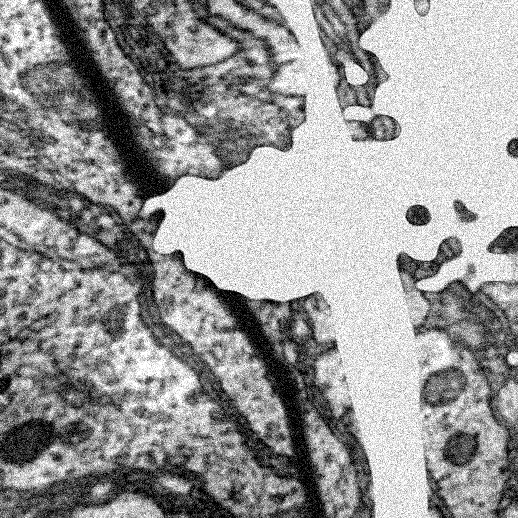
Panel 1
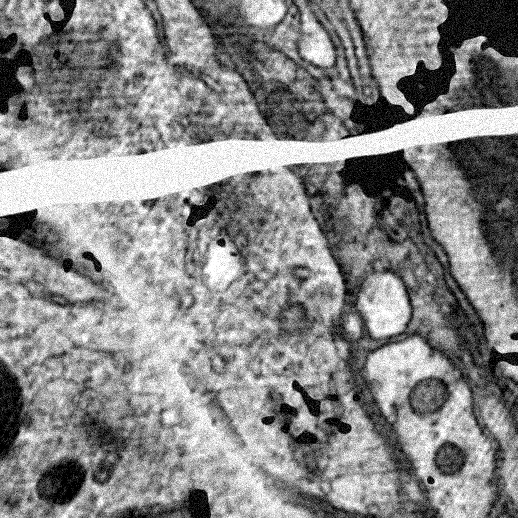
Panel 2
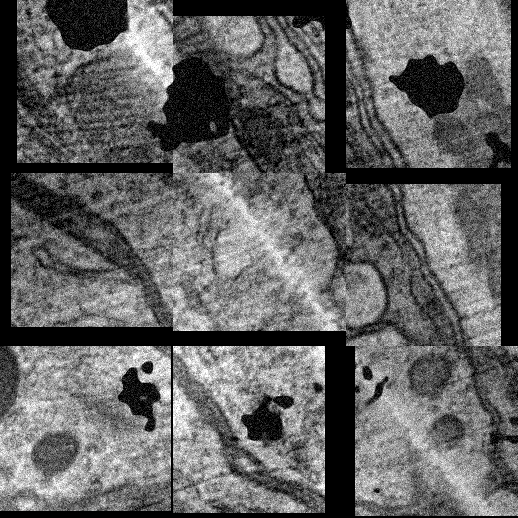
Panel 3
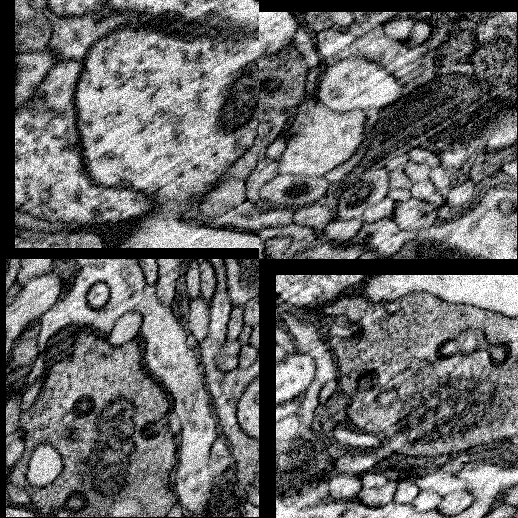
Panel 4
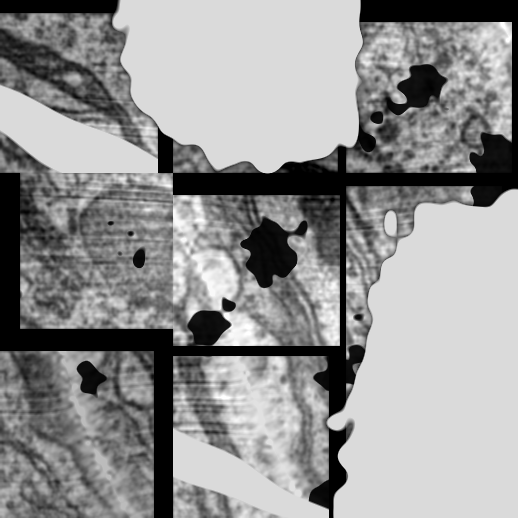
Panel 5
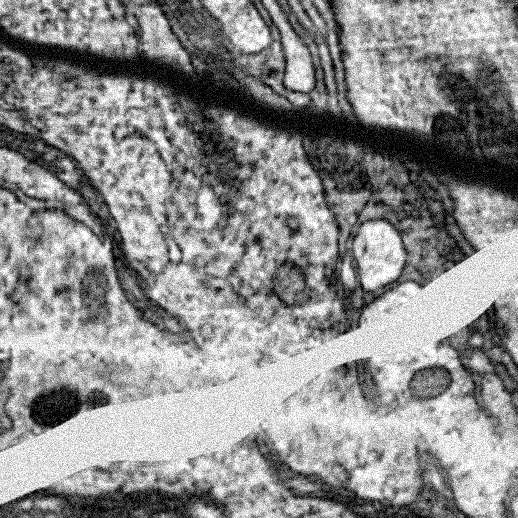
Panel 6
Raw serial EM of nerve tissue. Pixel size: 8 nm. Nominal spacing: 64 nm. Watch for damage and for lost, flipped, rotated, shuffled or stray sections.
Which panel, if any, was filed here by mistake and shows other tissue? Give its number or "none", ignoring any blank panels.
4

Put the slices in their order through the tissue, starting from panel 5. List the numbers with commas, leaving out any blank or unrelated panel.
5, 3, 2, 1, 6

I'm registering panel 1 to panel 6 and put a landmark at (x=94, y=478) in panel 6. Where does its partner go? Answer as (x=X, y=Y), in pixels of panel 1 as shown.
(x=45, y=465)

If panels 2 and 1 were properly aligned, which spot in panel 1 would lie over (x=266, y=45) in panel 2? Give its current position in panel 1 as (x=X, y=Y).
(x=203, y=86)

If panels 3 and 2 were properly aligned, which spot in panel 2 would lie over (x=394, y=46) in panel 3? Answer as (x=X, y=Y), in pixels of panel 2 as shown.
(x=403, y=45)

